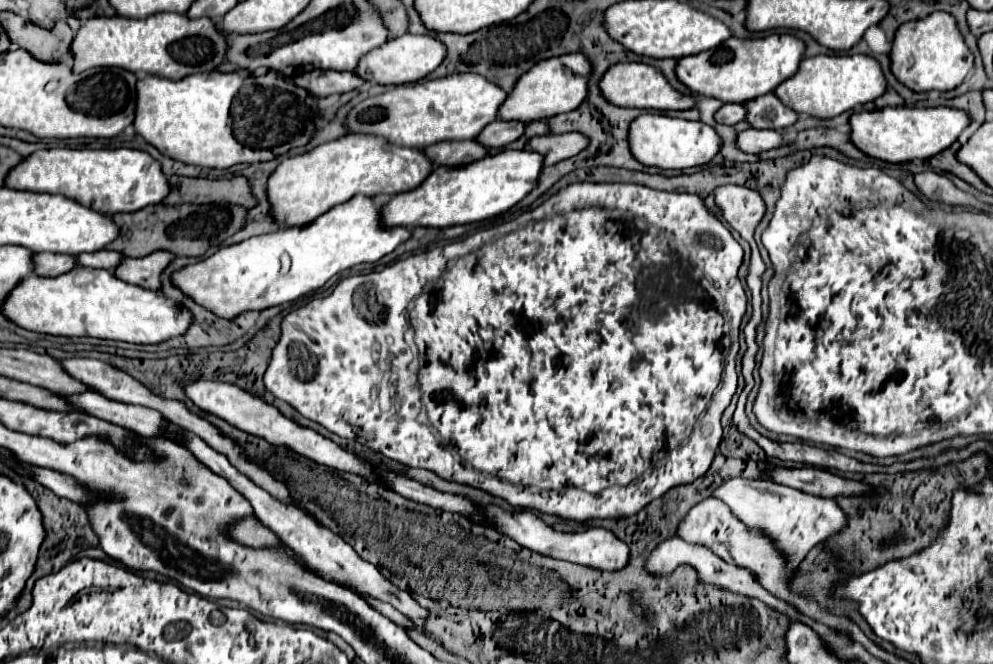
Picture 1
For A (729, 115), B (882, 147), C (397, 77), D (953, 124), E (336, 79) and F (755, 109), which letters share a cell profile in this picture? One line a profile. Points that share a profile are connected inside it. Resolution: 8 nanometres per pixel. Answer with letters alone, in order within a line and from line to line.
A
B D
C
E
F

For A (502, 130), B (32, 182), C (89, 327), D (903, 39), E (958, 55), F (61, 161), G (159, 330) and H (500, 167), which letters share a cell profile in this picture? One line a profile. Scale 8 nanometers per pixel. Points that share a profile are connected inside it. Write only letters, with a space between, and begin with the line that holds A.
A
B F
C G
D E
H

